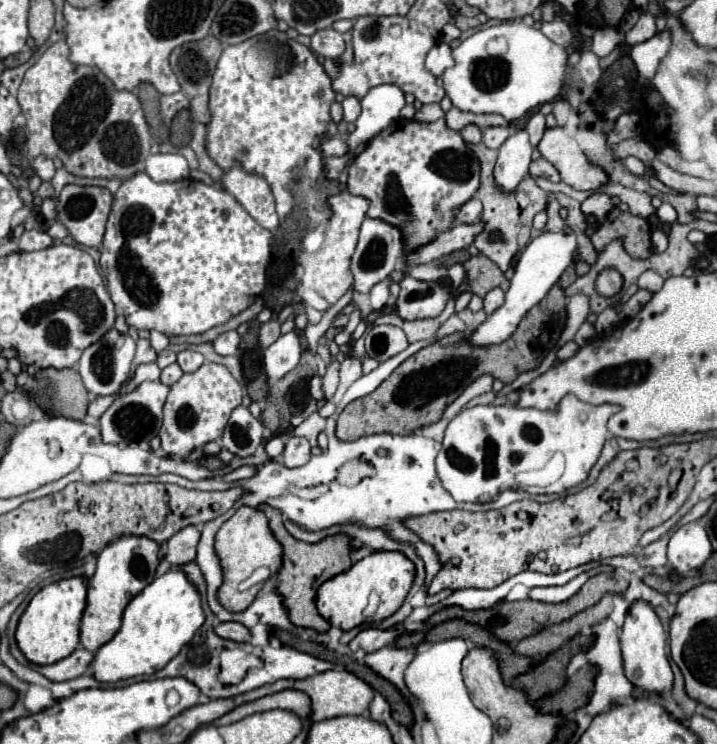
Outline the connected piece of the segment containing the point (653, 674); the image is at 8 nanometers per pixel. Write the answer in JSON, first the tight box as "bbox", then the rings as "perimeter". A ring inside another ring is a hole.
{"bbox":[620,599,672,693],"perimeter":[[[638,599],[630,605],[626,621],[622,625],[620,643],[622,643],[624,665],[626,665],[626,677],[630,677],[630,683],[634,687],[646,693],[662,693],[672,689],[672,669],[666,657],[666,633],[650,603]]]}

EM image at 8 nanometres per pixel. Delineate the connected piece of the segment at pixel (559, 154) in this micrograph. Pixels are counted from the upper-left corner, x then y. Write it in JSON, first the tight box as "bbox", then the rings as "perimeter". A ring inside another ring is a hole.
{"bbox":[536,125,606,191],"perimeter":[[[556,125],[546,129],[536,149],[558,169],[562,181],[578,191],[598,189],[606,183],[606,173],[602,173],[602,169],[598,169],[596,165],[590,165],[578,143],[568,137],[564,127]]]}

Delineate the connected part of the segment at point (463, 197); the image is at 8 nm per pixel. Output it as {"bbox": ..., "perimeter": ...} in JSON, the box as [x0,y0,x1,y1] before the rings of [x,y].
{"bbox":[348,119,480,255],"perimeter":[[[444,119],[434,123],[418,123],[418,121],[394,121],[382,133],[366,143],[366,149],[356,155],[352,165],[348,167],[348,191],[352,195],[360,195],[370,201],[368,217],[380,219],[400,229],[404,255],[414,253],[416,249],[428,245],[436,239],[438,233],[448,231],[456,225],[456,213],[460,207],[474,197],[480,187],[480,161],[468,149],[462,135],[446,125]]]}

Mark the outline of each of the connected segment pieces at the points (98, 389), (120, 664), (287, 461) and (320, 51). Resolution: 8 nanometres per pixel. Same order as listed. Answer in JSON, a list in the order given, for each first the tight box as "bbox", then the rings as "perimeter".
[{"bbox":[78,329,136,395],"perimeter":[[[110,329],[100,341],[90,345],[78,361],[78,373],[82,375],[86,389],[94,395],[114,395],[134,367],[132,365],[134,353],[136,353],[136,341],[128,333],[118,333],[116,329]]]},{"bbox":[92,569,204,683],"perimeter":[[[170,569],[162,577],[156,577],[148,587],[144,587],[144,591],[140,595],[136,595],[130,601],[130,605],[124,611],[120,631],[114,635],[112,641],[108,641],[106,645],[102,645],[96,651],[94,665],[92,665],[94,677],[98,681],[102,681],[102,683],[114,683],[114,681],[128,679],[128,677],[154,675],[172,657],[176,657],[180,653],[180,649],[194,637],[194,633],[202,627],[202,623],[204,623],[204,611],[200,607],[200,593],[198,593],[198,589],[188,581],[188,577],[186,577],[186,573],[182,569]]]},{"bbox":[282,437,312,467],"perimeter":[[[290,437],[286,441],[284,453],[282,453],[282,463],[286,467],[306,465],[310,457],[312,457],[312,447],[310,447],[310,443],[304,437]]]},{"bbox":[312,29,346,59],"perimeter":[[[320,29],[312,35],[312,51],[326,59],[340,59],[346,45],[342,39],[342,33],[334,29]]]}]

